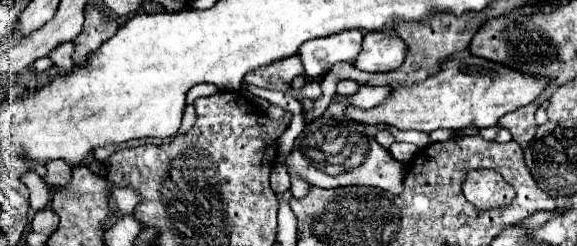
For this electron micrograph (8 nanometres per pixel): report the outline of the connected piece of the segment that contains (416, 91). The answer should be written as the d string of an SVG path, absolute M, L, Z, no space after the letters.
M470 55L464 59L444 61L440 73L428 77L424 83L394 87L392 95L374 109L362 111L350 105L346 109L346 117L366 125L388 123L402 131L414 129L424 133L432 133L440 127L452 131L460 131L464 127L496 127L506 113L534 103L550 85L550 77L520 73L518 69L506 67L502 63Z

